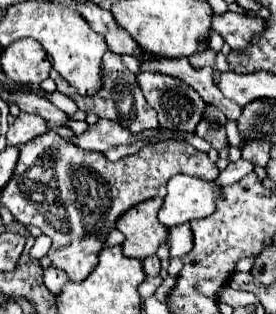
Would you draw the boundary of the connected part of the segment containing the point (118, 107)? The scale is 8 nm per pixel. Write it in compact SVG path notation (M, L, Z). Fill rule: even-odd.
M107 48L105 56L103 56L103 62L101 62L101 74L103 74L103 86L97 94L93 96L81 96L77 92L73 92L73 86L69 82L65 82L61 78L59 72L51 72L51 78L55 80L57 84L57 90L67 94L69 98L73 98L79 106L79 110L85 110L85 112L93 112L97 114L99 118L107 118L107 120L115 120L119 122L121 126L127 126L131 132L141 132L141 130L147 130L147 128L157 128L157 112L145 102L143 98L143 92L141 92L141 86L137 84L137 76L133 72L127 70L125 62L121 60L121 54L115 54Z

